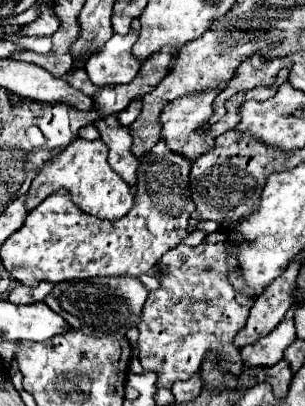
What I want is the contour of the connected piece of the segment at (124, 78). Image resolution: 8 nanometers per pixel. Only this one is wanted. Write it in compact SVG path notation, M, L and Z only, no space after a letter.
M132 22L132 30L126 36L114 34L100 54L94 54L88 58L84 70L88 78L96 86L110 86L110 84L128 84L138 74L142 62L132 56L132 46L138 40L140 22Z

